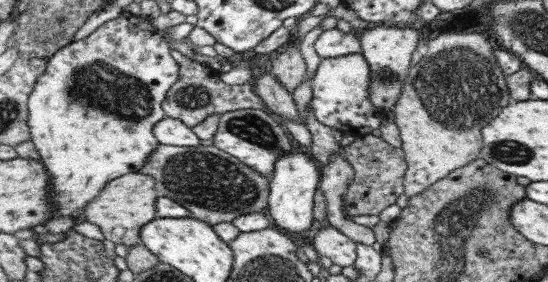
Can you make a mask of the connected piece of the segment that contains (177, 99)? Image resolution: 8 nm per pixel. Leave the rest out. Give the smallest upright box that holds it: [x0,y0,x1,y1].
[161,49,269,128]

